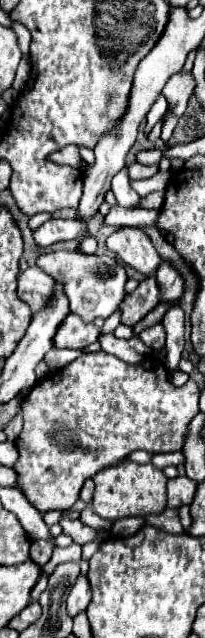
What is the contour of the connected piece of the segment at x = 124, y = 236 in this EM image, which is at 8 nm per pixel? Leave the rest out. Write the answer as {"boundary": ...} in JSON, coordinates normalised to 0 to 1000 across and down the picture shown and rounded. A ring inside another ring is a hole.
{"boundary":[[[580,356],[522,375],[522,387],[610,415],[629,415],[688,428],[746,428],[766,422],[766,415],[785,412],[785,403],[756,393],[746,378],[678,356]]]}

